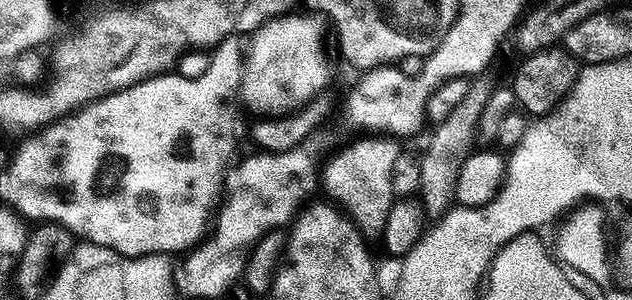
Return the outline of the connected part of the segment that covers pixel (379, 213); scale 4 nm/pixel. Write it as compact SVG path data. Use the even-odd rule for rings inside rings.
M372 134L368 140L356 140L353 144L345 146L341 152L336 152L332 157L325 159L322 164L322 188L329 192L331 199L350 217L357 228L364 233L365 237L379 237L386 226L386 218L390 218L390 210L394 203L392 194L392 171L394 162L402 154L402 148L399 148L395 139L389 138L384 134Z

